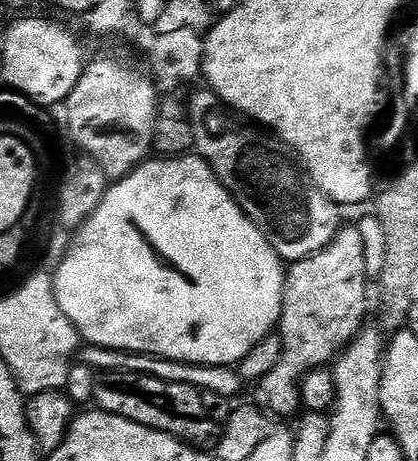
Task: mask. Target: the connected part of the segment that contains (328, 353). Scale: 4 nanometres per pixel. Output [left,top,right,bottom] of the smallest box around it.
[254,223,367,418]

